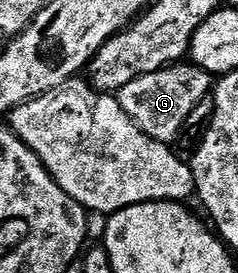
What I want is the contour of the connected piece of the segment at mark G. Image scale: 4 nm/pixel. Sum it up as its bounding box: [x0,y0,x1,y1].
[116,63,215,143]

